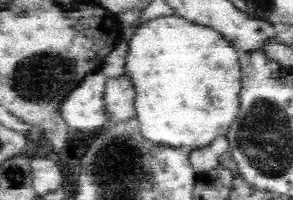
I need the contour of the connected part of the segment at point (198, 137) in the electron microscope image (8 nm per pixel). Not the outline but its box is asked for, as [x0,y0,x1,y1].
[125,16,240,149]

